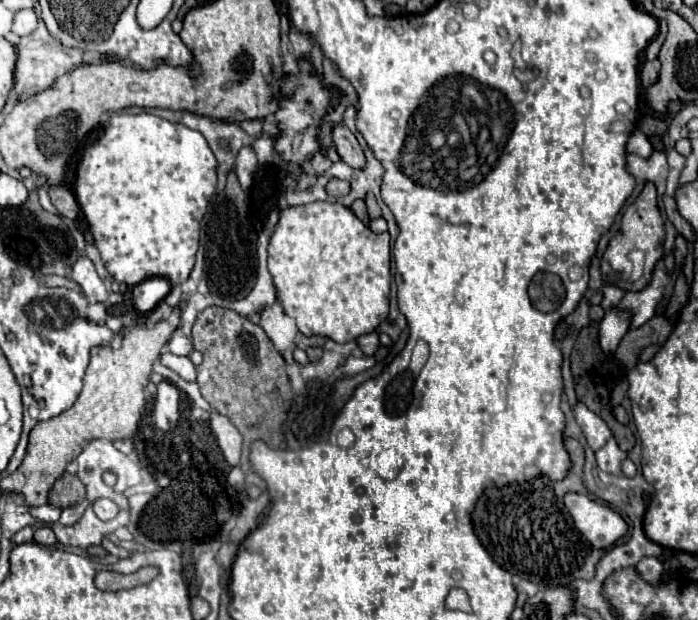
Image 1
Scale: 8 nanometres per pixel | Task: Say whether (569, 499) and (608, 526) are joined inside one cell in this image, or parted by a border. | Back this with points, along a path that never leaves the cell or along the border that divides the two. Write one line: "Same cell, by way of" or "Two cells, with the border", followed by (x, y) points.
Same cell, by way of (588, 519)

